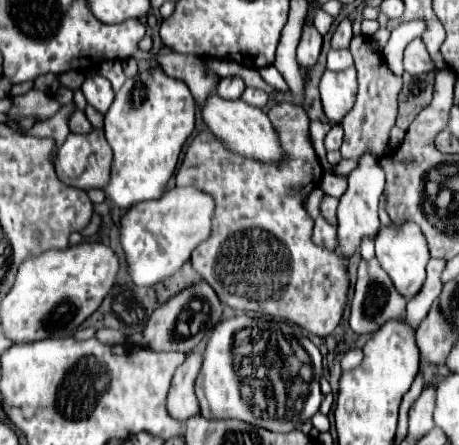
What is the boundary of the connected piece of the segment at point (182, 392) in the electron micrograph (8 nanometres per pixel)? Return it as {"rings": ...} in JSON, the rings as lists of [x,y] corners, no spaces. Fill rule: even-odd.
{"rings":[[[190,352],[186,360],[176,368],[170,394],[168,394],[168,412],[172,418],[184,422],[190,416],[198,414],[198,400],[194,394],[194,380],[202,366],[202,354]]]}

